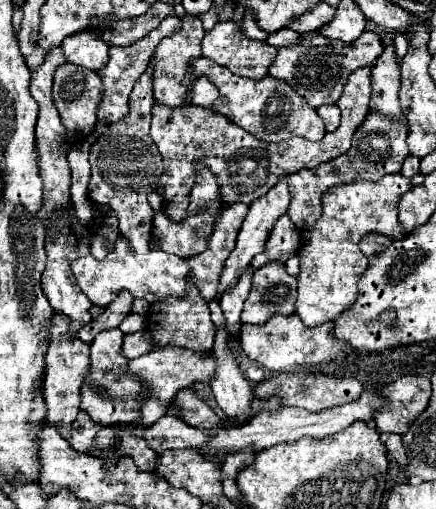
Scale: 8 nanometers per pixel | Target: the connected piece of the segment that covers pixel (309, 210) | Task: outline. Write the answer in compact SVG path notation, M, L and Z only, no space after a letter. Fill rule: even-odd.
M382 113L368 115L364 119L364 123L356 129L356 133L352 137L352 145L344 155L336 157L334 161L324 161L316 169L300 169L300 173L294 173L290 177L292 201L288 207L288 217L292 219L292 223L300 231L308 231L322 213L322 195L336 185L342 185L342 183L348 183L354 179L378 181L384 175L398 173L400 165L408 157L406 137L408 137L406 123L382 117Z

